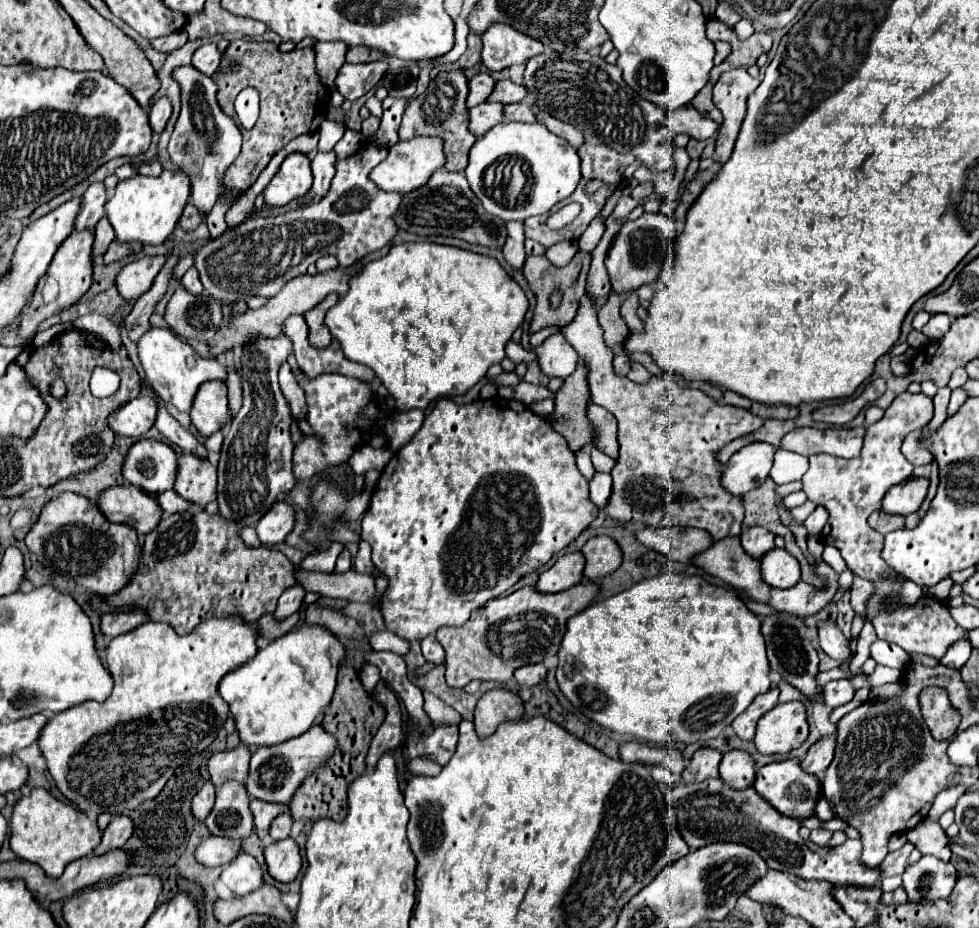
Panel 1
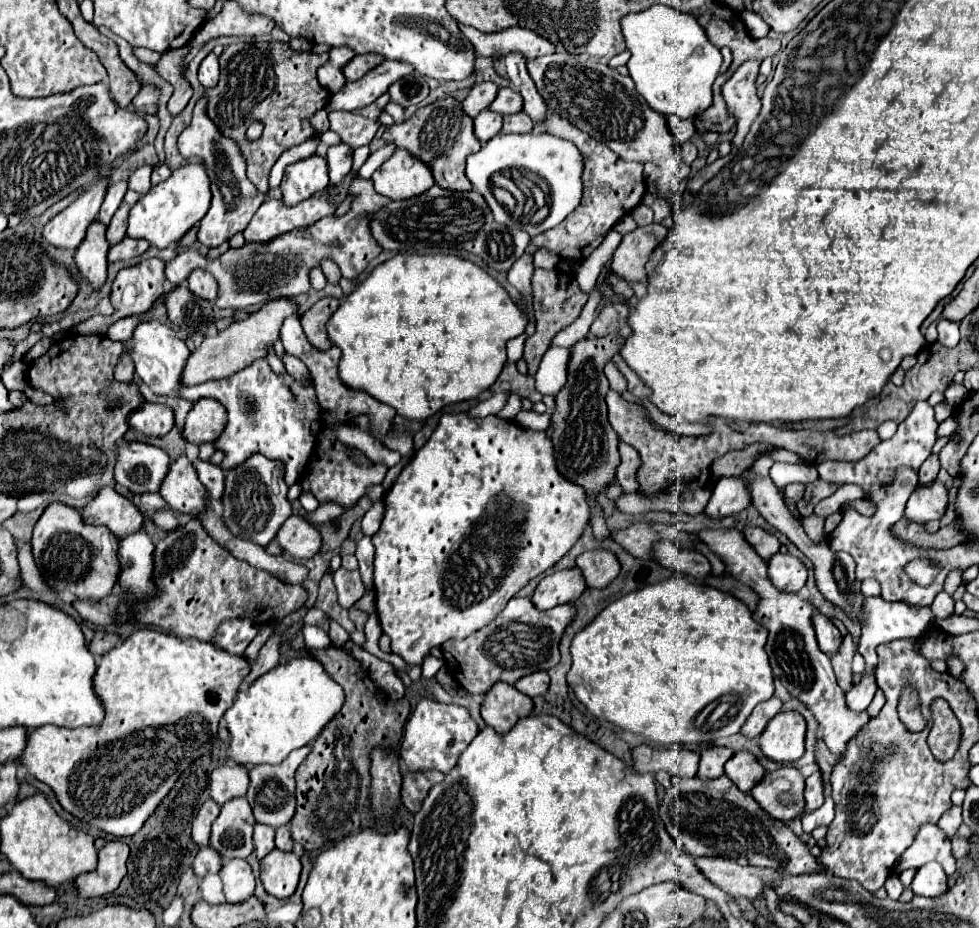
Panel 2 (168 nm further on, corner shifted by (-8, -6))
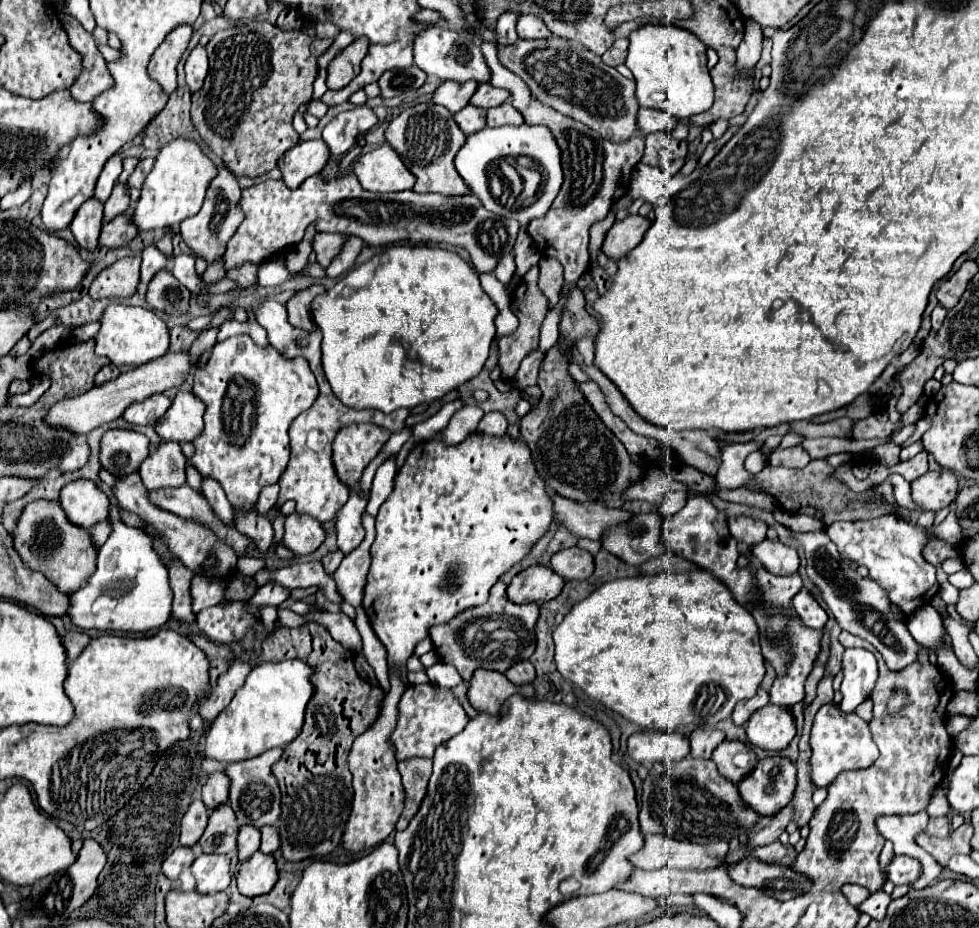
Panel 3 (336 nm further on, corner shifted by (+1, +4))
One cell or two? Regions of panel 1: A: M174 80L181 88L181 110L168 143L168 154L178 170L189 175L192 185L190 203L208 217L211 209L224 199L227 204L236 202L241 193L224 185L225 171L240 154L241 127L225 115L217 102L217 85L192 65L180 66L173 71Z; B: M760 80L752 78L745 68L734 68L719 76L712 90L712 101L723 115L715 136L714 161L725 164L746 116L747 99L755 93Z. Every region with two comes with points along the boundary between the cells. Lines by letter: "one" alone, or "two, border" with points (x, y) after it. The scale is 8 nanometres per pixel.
A: one
B: one

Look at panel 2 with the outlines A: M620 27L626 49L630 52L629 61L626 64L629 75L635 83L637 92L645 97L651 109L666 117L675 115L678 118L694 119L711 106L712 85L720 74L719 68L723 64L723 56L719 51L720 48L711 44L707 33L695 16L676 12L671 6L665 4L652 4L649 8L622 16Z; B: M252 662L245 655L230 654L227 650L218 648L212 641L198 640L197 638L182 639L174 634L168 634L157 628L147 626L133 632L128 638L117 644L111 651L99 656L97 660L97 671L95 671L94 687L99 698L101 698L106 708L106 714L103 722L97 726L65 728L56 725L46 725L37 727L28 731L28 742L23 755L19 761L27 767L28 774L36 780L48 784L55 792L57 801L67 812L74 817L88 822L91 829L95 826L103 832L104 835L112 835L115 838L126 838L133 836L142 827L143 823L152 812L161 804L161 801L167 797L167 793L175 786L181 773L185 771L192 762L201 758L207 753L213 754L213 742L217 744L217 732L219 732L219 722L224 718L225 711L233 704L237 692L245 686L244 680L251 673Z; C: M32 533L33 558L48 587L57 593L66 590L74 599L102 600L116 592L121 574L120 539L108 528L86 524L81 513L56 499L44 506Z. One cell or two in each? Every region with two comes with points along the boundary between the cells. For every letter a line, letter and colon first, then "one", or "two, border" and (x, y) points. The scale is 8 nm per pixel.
A: one
B: one
C: one

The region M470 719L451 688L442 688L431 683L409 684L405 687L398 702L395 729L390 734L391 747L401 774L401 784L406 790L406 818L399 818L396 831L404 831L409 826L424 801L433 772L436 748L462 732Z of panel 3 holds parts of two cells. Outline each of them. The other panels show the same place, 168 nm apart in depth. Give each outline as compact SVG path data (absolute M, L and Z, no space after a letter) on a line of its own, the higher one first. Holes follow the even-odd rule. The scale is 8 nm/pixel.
M409 684L398 702L398 717L395 729L391 731L390 742L397 761L409 758L433 759L440 744L462 732L471 718L466 714L459 698L451 688L434 684Z
M409 758L397 761L397 767L402 787L406 790L406 818L399 818L395 830L404 831L424 801L433 772L433 759Z

